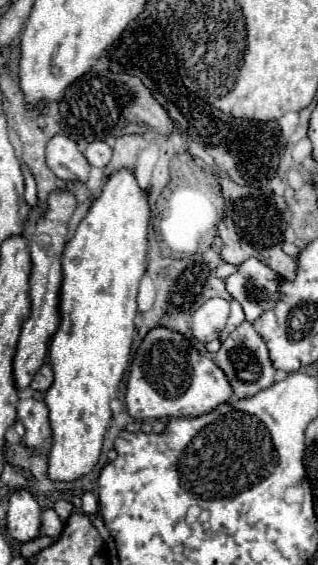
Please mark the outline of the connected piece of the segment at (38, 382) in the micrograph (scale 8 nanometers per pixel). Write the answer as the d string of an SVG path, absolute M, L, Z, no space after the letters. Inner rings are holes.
M44 363L44 365L36 371L36 375L34 375L30 387L44 393L44 391L50 389L50 383L54 383L54 373L52 373L52 367L50 367L48 363Z

